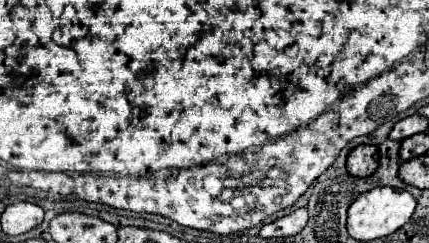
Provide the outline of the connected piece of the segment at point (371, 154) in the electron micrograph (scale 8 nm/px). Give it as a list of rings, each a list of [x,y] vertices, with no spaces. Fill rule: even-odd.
[[[374,145],[356,147],[346,161],[346,169],[352,177],[368,177],[378,167],[378,149]]]

